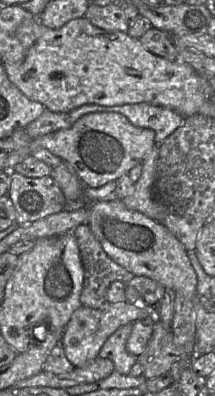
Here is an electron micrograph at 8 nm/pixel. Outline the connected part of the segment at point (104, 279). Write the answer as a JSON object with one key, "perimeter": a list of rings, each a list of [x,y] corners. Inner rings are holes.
{"perimeter":[[[88,225],[77,226],[73,234],[84,269],[80,302],[83,306],[98,308],[107,301],[107,291],[112,282],[127,284],[135,275],[106,254]]]}

